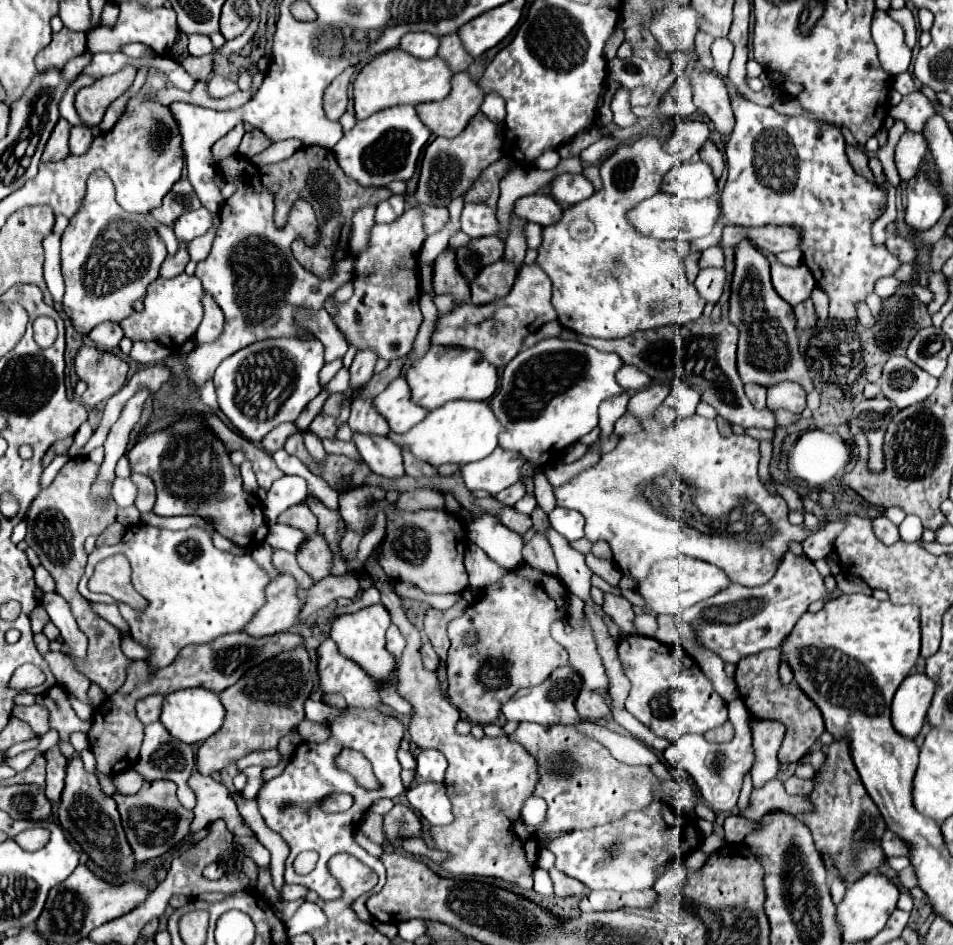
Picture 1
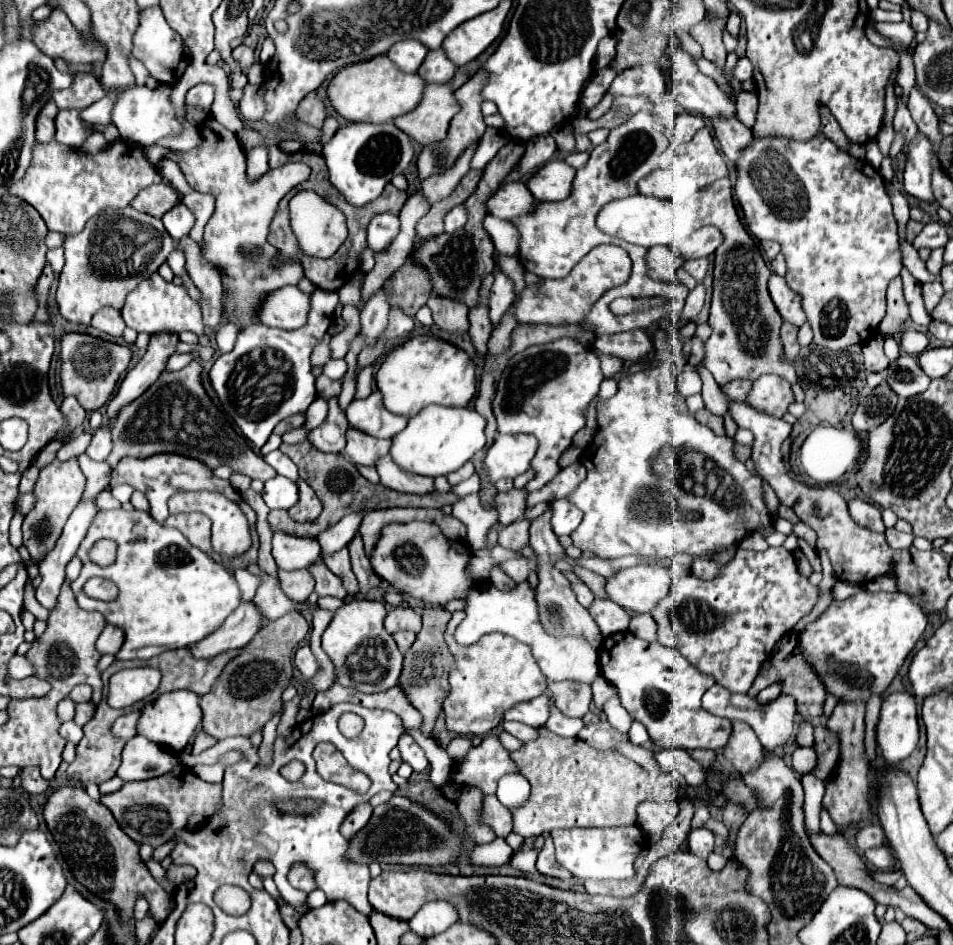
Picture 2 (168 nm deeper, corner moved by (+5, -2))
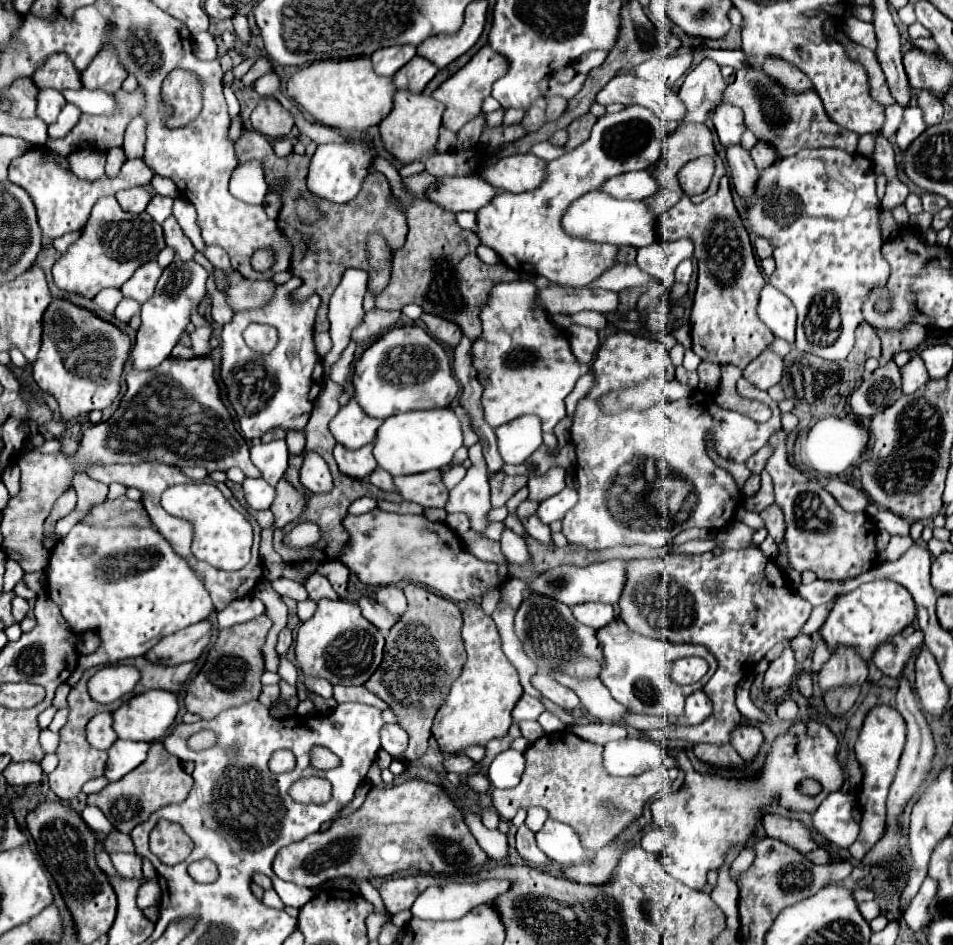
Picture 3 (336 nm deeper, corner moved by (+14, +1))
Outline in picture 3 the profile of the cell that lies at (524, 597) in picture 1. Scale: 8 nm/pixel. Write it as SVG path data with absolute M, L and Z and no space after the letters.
M477 606L463 609L462 619L462 638L466 642L468 660L460 678L452 684L432 726L432 736L436 738L442 754L462 754L470 746L484 746L494 738L506 736L512 726L512 708L522 696L518 672L502 652L494 620Z

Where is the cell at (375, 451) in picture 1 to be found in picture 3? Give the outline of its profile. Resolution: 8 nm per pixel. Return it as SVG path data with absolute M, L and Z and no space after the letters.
M428 470L426 474L396 476L394 484L404 500L424 504L424 508L444 508L448 502L448 488L442 482L440 470Z

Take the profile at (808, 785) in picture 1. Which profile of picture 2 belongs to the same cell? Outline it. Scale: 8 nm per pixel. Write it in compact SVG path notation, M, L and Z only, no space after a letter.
M815 727L815 749L819 749L819 763L811 773L825 781L839 759L839 741L827 727Z

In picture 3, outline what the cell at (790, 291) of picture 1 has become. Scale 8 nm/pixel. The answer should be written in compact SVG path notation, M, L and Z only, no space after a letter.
M766 284L760 294L758 316L772 330L774 336L794 344L794 328L796 328L794 304L770 284Z

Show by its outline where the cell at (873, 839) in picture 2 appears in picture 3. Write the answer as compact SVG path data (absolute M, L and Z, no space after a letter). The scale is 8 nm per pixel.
M834 792L812 814L812 826L818 830L818 834L844 850L858 838L860 832L860 826L850 816L852 802L854 800L850 794Z

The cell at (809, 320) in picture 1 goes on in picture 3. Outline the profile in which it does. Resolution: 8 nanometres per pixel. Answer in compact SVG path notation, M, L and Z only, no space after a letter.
M766 348L758 358L754 358L746 366L744 378L750 380L760 390L768 390L770 386L776 386L780 382L782 368L784 368L784 360Z

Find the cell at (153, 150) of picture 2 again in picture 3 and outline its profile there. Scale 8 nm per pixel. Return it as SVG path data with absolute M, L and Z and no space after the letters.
M156 173L151 180L155 193L175 199L180 195L177 186L169 178L164 178Z

